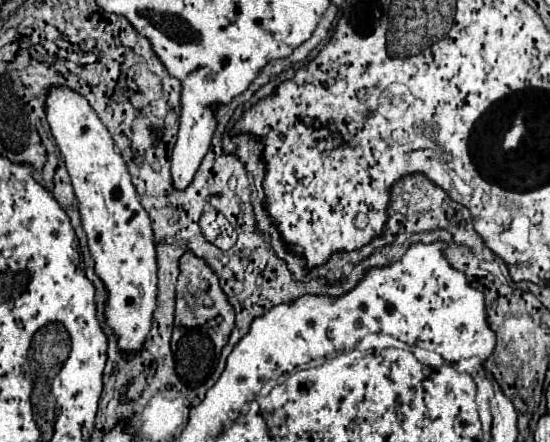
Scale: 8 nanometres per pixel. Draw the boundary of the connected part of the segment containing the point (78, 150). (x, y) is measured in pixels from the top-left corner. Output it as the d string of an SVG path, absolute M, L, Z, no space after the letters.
M52 89L46 101L46 109L48 109L48 123L52 129L52 135L66 161L66 169L74 185L82 227L88 235L88 247L96 261L96 275L108 287L110 297L106 305L106 321L120 337L118 347L122 351L134 353L142 347L150 331L150 325L152 325L152 311L156 309L156 249L154 249L150 217L140 205L140 199L138 199L136 187L132 185L126 161L114 147L112 135L102 125L102 121L98 119L94 109L88 105L88 101L70 89Z

